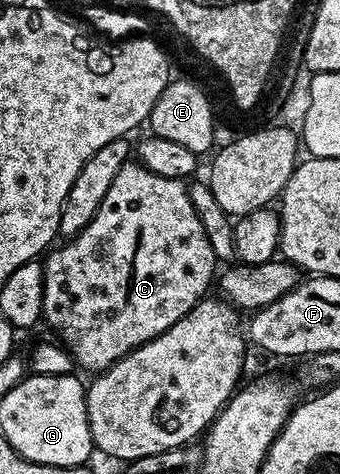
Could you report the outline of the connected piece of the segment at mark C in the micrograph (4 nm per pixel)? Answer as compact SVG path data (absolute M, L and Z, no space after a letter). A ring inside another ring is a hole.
M138 163L125 164L117 171L117 179L113 179L113 187L101 199L97 215L76 237L63 244L67 245L52 248L46 254L47 261L42 262L42 320L59 332L58 340L71 354L72 362L78 368L80 365L88 369L91 375L102 373L126 353L173 327L204 300L203 292L210 285L212 288L217 273L217 258L213 247L209 247L209 239L205 239L205 227L197 219L188 186L177 178L153 175L153 171Z

